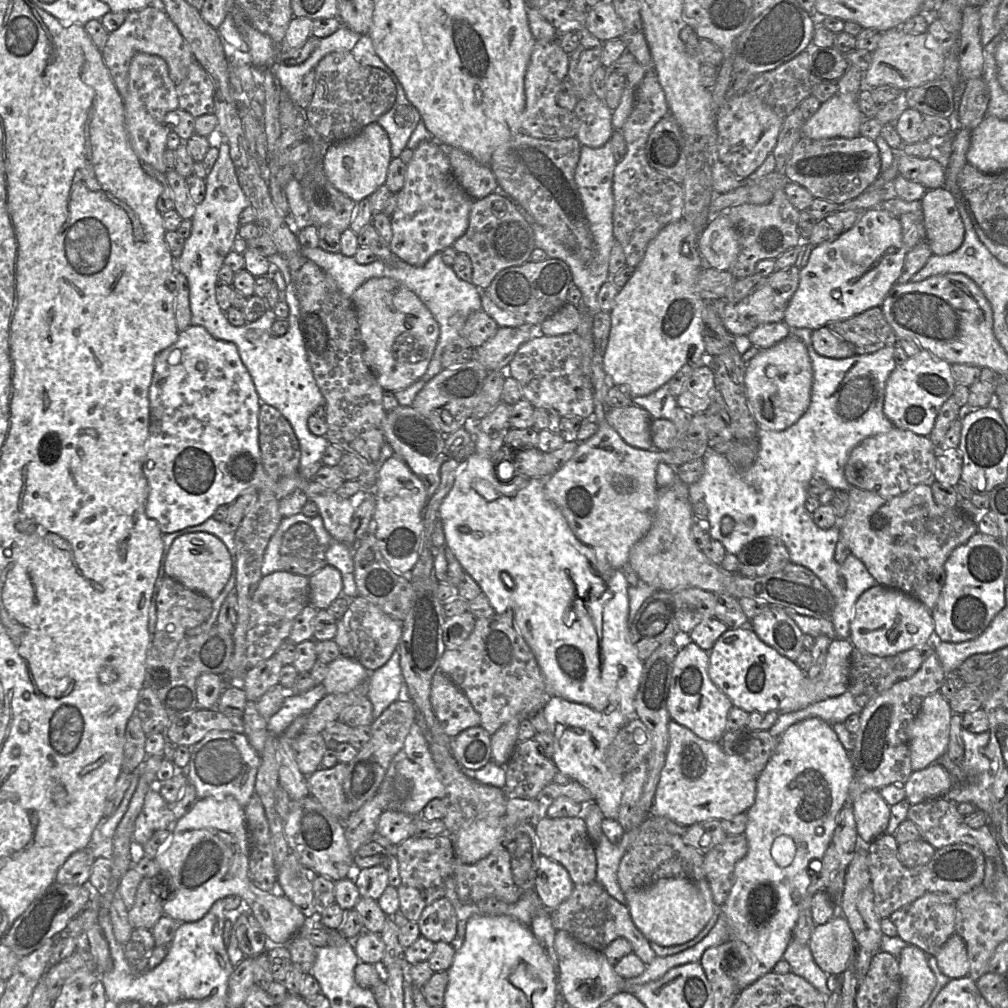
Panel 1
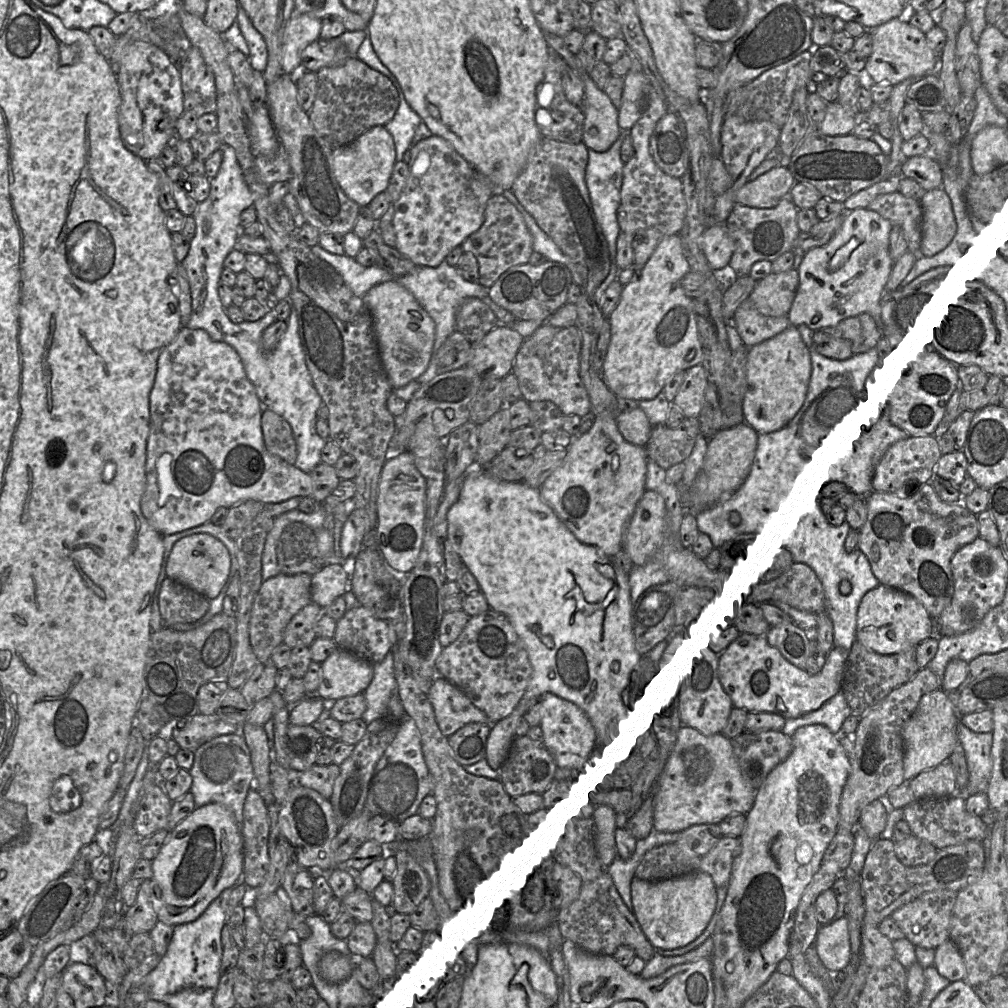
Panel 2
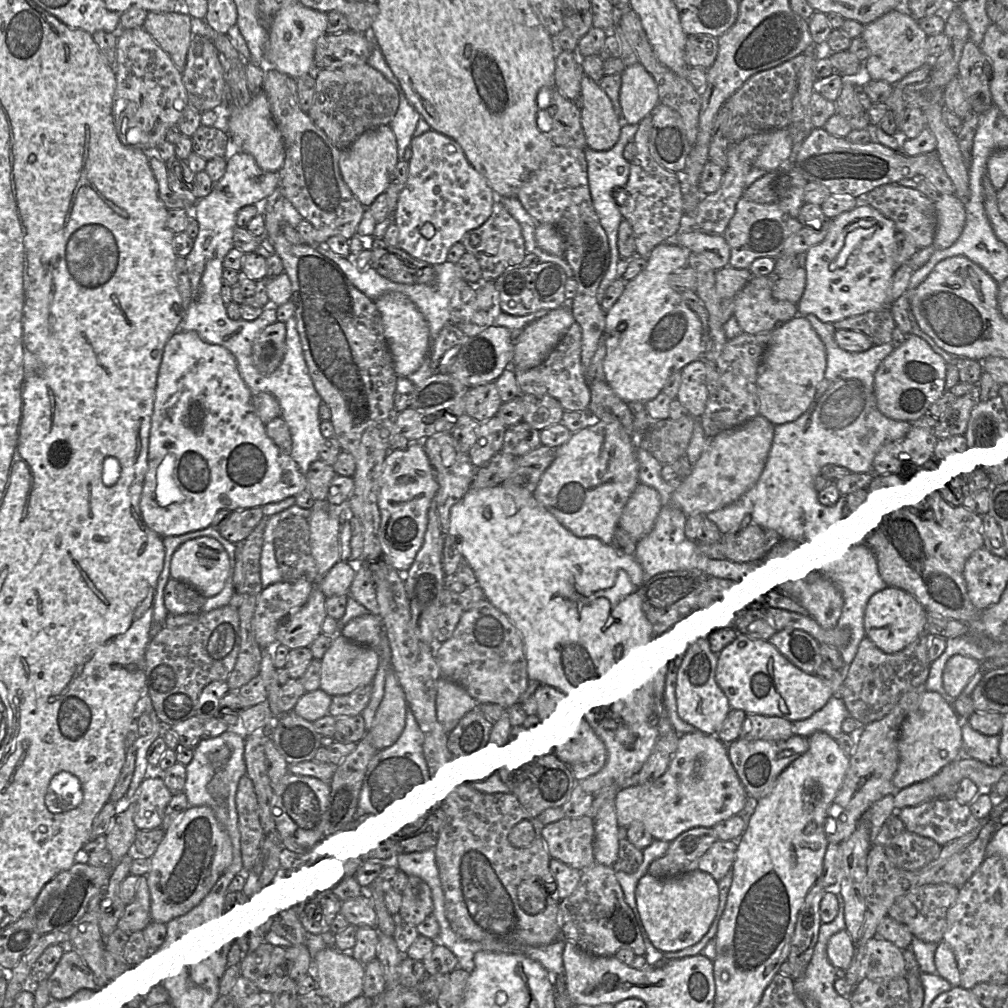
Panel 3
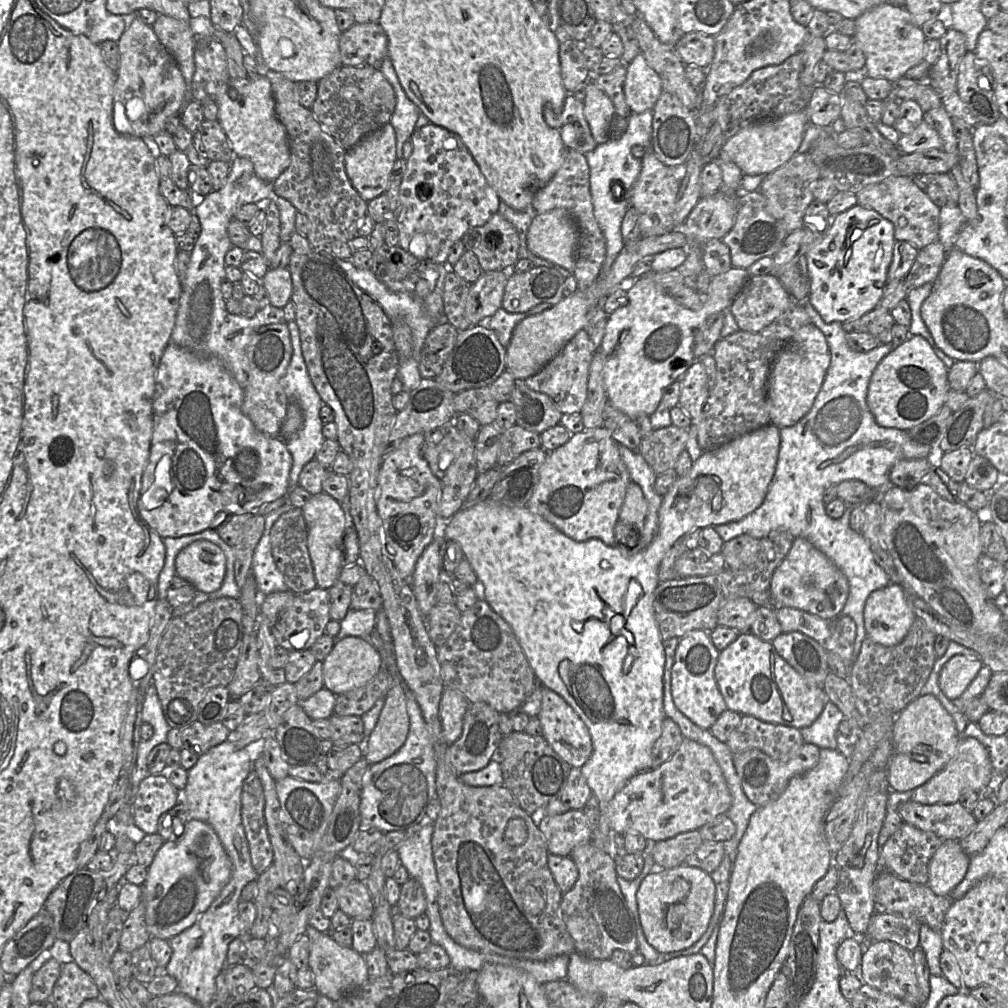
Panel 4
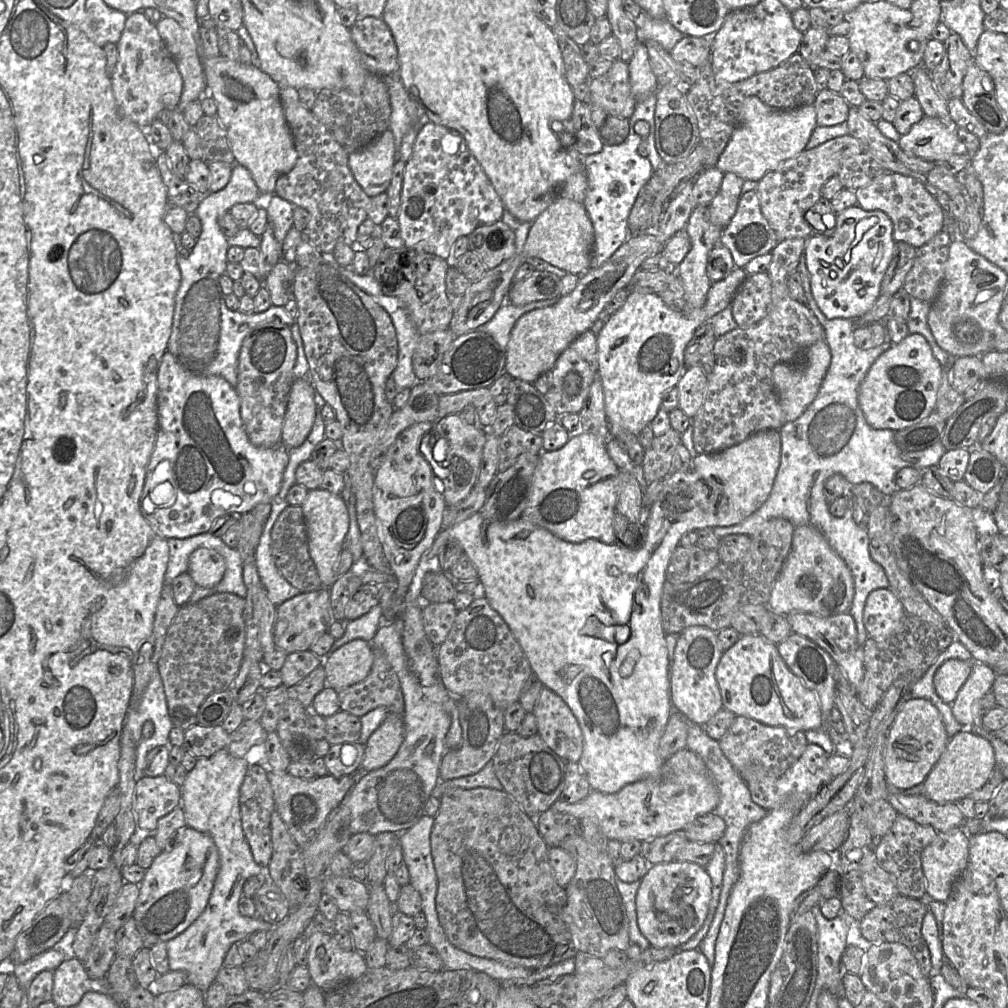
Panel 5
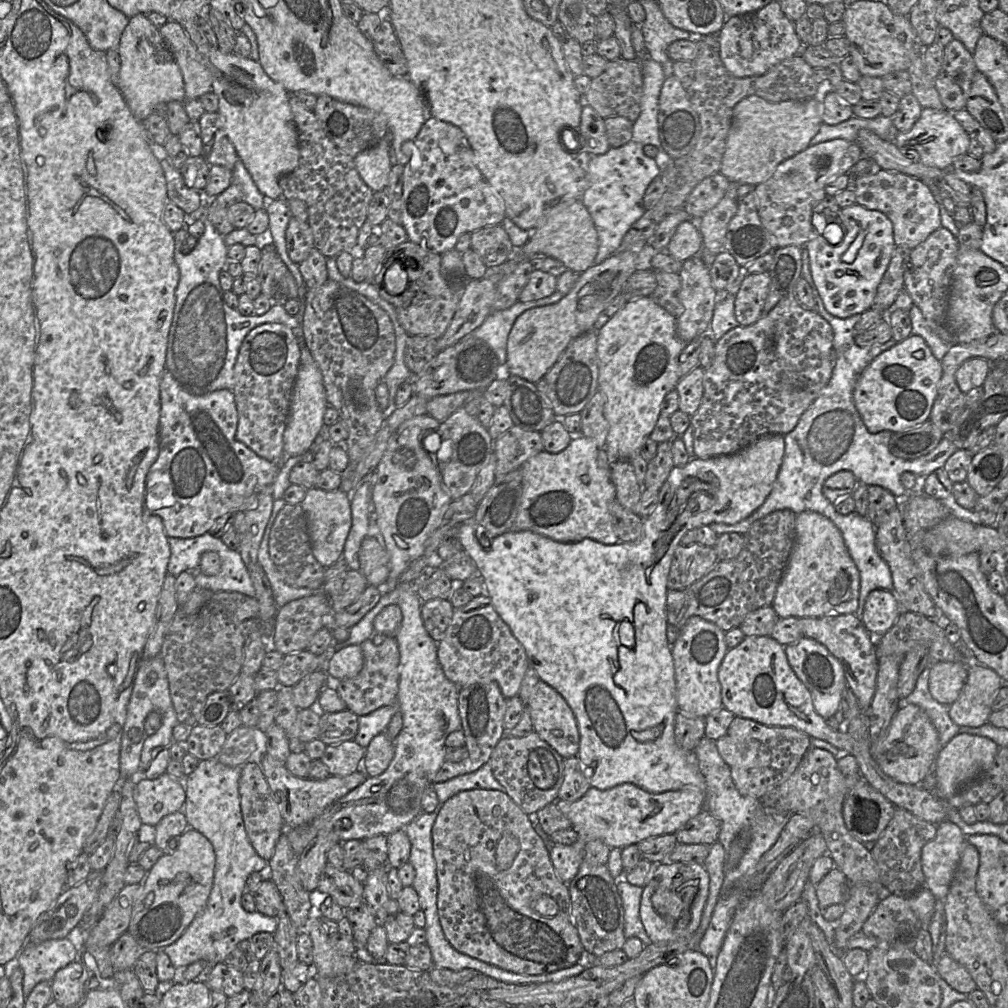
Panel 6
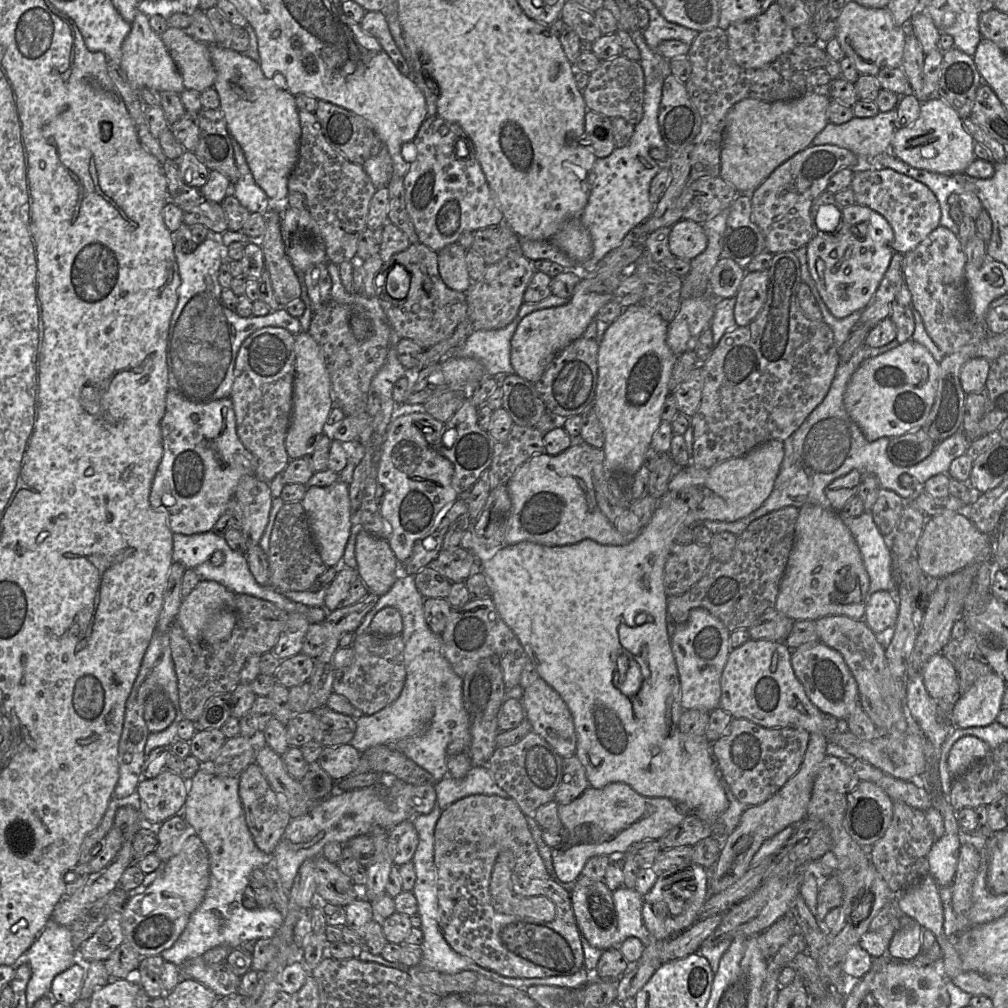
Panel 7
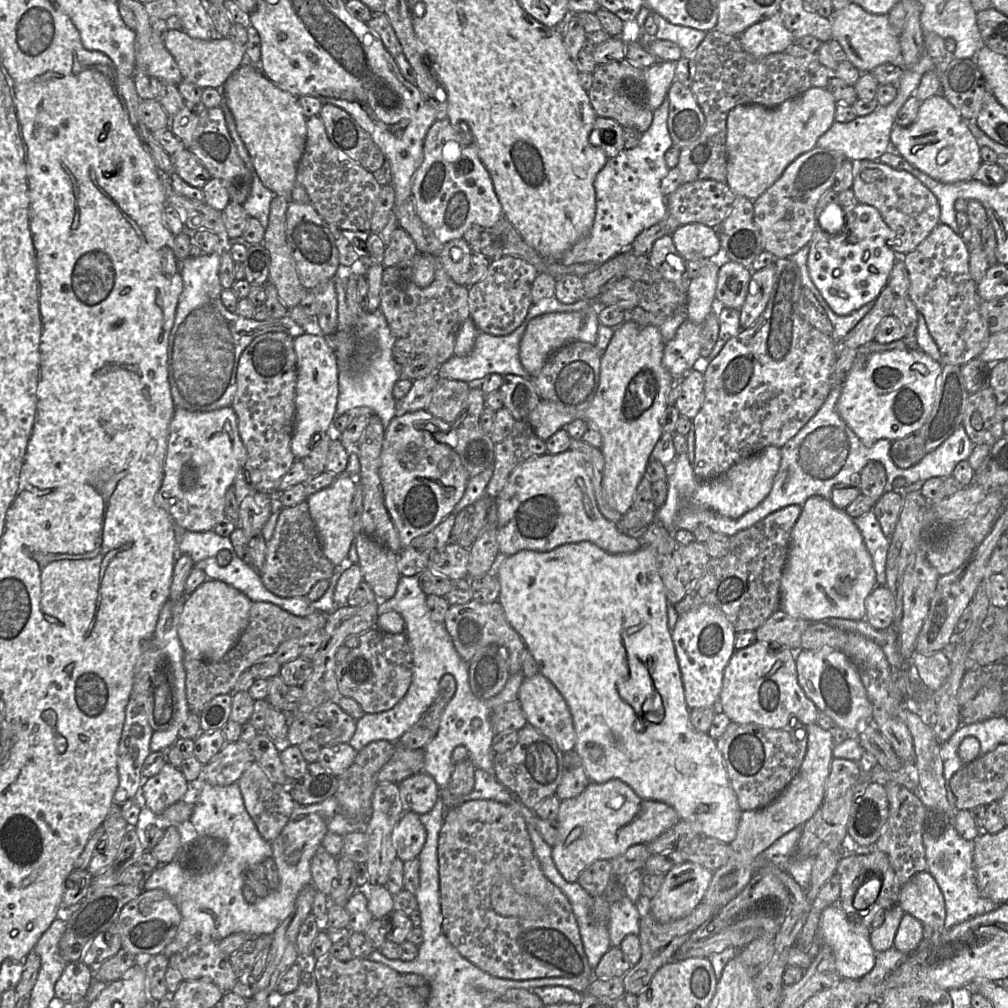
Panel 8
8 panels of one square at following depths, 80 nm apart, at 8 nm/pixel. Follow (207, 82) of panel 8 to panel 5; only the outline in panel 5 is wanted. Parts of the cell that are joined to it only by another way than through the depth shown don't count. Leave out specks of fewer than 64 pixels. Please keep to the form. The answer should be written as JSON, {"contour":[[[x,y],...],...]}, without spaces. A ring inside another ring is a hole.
{"contour":[[[163,16],[155,26],[182,76],[183,90],[176,109],[183,111],[189,103],[208,93],[198,45],[192,34],[172,18]]]}

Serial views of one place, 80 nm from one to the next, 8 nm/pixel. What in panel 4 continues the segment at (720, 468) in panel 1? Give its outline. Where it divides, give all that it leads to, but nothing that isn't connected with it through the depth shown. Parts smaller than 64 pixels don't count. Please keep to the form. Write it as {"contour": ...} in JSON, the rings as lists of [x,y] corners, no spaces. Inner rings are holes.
{"contour":[[[806,299],[804,308],[825,336],[829,351],[830,365],[825,379],[808,413],[795,425],[780,428],[780,447],[775,472],[762,504],[738,521],[718,524],[714,530],[726,542],[736,536],[747,534],[754,538],[767,536],[774,530],[785,530],[794,538],[808,540],[816,549],[821,551],[846,576],[849,583],[849,594],[841,614],[851,617],[856,624],[856,639],[852,653],[853,663],[858,658],[862,643],[867,637],[864,624],[864,608],[869,595],[891,583],[888,575],[874,560],[867,540],[862,533],[850,528],[849,518],[854,508],[852,503],[846,504],[846,509],[840,518],[829,517],[825,512],[823,494],[828,486],[836,485],[845,480],[858,480],[866,483],[878,492],[884,492],[890,487],[889,472],[899,460],[928,459],[933,447],[918,444],[911,439],[908,432],[896,428],[879,426],[867,405],[867,393],[871,376],[879,362],[893,350],[892,343],[882,344],[868,352],[852,350],[846,340],[847,332],[841,322],[826,323],[817,310]]]}

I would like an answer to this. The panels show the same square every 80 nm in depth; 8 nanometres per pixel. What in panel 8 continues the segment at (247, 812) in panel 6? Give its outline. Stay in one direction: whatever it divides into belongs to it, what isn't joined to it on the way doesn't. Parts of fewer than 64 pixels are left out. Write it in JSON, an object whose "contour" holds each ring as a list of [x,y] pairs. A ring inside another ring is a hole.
{"contour":[[[255,761],[249,764],[240,777],[238,784],[248,814],[263,839],[271,844],[281,834],[289,822],[294,809],[299,805],[293,800],[289,788],[272,782]]]}

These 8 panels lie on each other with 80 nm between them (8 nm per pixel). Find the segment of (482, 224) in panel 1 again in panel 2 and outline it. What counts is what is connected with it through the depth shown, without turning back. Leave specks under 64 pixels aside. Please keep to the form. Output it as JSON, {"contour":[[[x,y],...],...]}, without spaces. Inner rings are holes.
{"contour":[[[501,190],[488,200],[482,226],[460,245],[464,252],[472,253],[478,261],[478,283],[491,287],[509,268],[529,262],[532,249],[532,235],[518,210],[501,195]]]}

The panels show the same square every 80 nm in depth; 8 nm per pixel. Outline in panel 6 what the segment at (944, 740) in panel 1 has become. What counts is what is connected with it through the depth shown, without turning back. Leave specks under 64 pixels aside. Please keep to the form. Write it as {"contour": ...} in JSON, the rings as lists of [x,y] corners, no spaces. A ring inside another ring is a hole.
{"contour":[[[914,704],[902,705],[894,715],[886,735],[870,743],[870,754],[886,775],[903,784],[919,784],[940,751],[937,730],[928,715]]]}

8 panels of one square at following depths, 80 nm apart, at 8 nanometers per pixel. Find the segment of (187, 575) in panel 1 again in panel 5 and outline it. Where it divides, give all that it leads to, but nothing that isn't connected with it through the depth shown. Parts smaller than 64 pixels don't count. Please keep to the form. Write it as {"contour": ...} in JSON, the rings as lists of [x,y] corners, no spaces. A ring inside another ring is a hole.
{"contour":[[[199,547],[189,557],[187,572],[195,585],[211,588],[224,576],[226,569],[223,556],[212,548]]]}

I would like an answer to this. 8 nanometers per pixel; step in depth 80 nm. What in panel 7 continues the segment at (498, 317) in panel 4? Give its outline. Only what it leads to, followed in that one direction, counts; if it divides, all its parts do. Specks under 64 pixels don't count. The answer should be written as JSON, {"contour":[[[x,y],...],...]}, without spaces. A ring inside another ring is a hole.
{"contour":[[[551,294],[540,302],[524,302],[516,317],[506,327],[502,329],[473,329],[465,341],[449,355],[478,360],[484,366],[487,376],[502,378],[514,374],[510,362],[511,339],[521,319],[533,311],[564,305],[568,301],[569,298]]]}

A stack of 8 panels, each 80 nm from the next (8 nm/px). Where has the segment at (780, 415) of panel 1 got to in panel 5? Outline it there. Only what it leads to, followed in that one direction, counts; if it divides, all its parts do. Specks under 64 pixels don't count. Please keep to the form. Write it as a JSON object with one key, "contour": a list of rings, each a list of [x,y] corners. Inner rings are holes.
{"contour":[[[823,339],[815,342],[806,350],[802,364],[777,363],[773,367],[772,380],[775,393],[787,422],[795,421],[815,399],[830,363],[830,348]]]}

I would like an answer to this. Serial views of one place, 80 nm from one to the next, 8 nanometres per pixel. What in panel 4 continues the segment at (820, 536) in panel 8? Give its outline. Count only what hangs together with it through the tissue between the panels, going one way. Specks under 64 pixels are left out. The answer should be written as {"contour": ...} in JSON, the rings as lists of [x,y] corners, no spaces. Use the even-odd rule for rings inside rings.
{"contour":[[[801,537],[794,538],[789,552],[774,570],[770,583],[772,608],[796,608],[823,619],[842,615],[848,594],[849,583],[843,572]]]}

